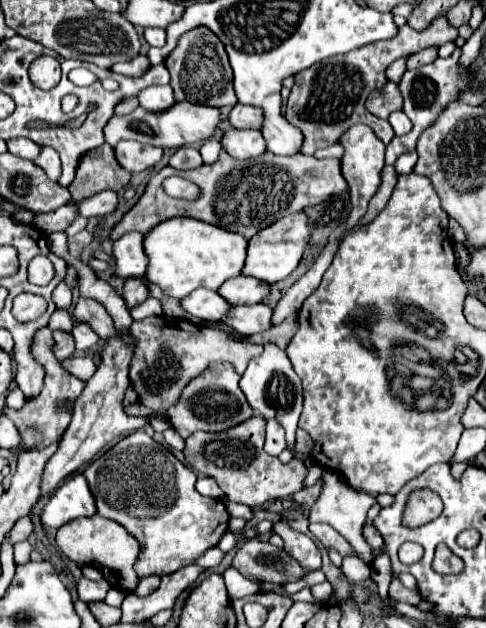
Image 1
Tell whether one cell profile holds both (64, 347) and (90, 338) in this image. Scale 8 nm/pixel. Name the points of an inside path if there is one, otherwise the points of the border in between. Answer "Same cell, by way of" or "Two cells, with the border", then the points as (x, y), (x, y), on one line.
Two cells, with the border (73, 332), (77, 353)

